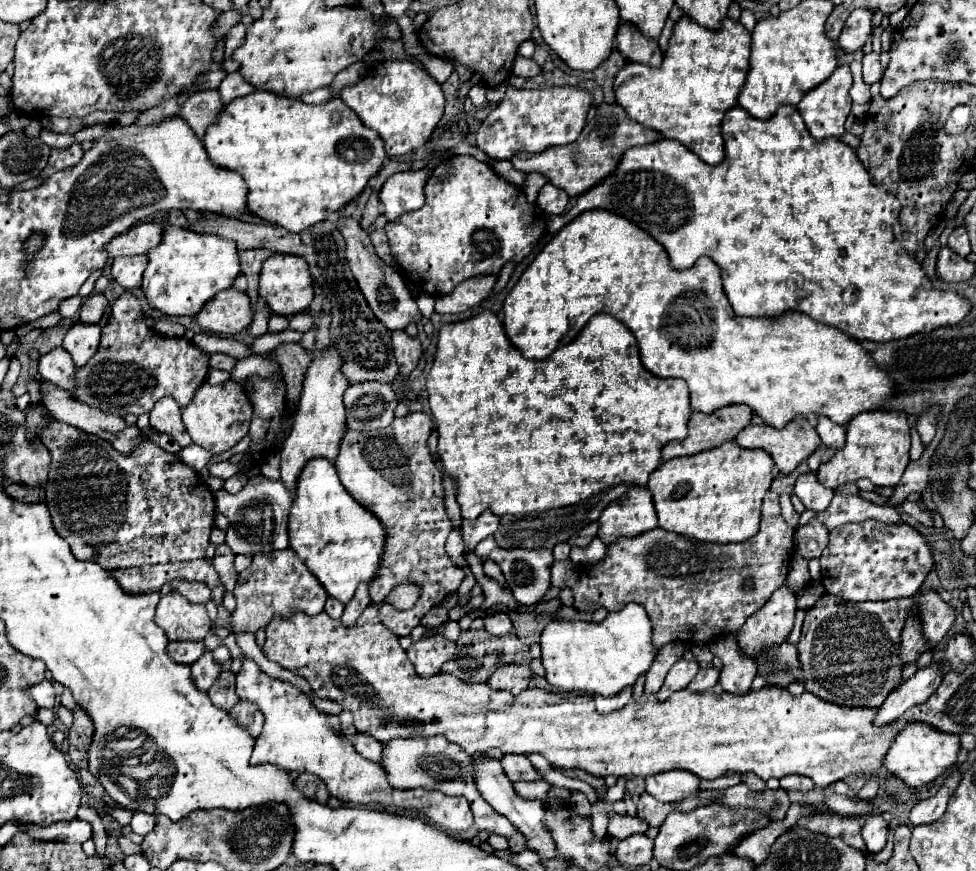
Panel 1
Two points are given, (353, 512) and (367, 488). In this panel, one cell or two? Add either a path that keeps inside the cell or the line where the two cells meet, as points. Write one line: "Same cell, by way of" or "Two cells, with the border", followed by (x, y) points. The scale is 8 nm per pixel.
Two cells, with the border (335, 466), (344, 488), (348, 490), (358, 504), (367, 508), (373, 515), (377, 516), (377, 519), (380, 519), (381, 525), (384, 525), (387, 533)

